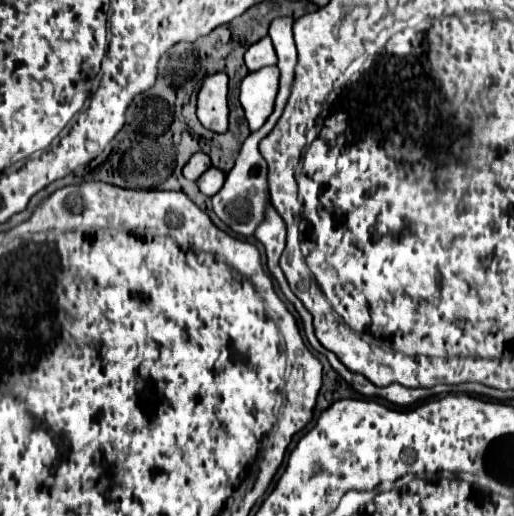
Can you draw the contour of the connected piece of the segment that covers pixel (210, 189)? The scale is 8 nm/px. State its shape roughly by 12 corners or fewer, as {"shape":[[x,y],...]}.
{"shape":[[209,168],[197,180],[199,192],[215,196],[225,174],[219,168]]}

